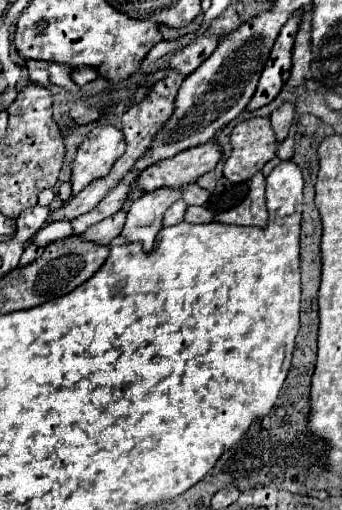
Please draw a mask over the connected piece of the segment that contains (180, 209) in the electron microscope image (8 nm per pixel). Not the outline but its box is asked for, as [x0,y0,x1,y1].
[163,200,187,226]

